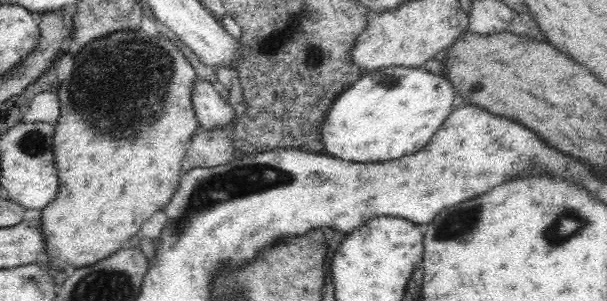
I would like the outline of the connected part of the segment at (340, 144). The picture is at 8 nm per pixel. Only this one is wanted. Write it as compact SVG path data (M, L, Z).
M383 67L362 74L348 89L343 91L331 105L332 111L326 114L326 121L321 125L321 139L328 155L334 155L344 161L354 163L378 163L390 161L404 155L412 155L423 148L430 137L438 131L444 119L452 113L454 89L447 80L426 71L423 67Z

